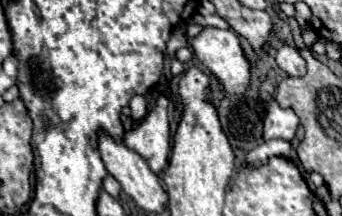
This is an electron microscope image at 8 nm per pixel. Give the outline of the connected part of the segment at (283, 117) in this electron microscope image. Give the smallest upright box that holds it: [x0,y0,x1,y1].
[262,103,298,141]

